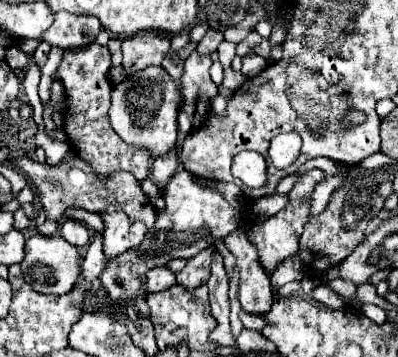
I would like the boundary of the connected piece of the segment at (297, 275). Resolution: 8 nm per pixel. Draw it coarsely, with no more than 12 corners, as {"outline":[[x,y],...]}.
{"outline":[[297,256],[287,258],[275,270],[273,292],[303,278],[303,264]]}

